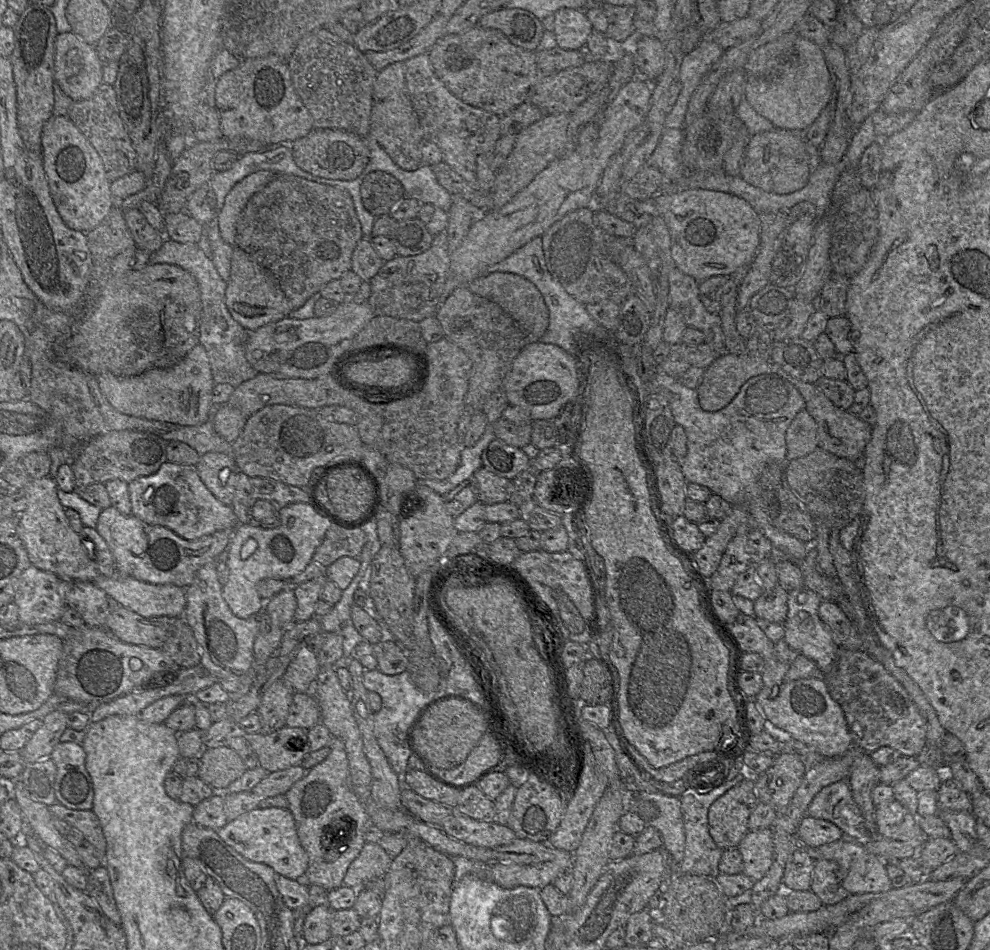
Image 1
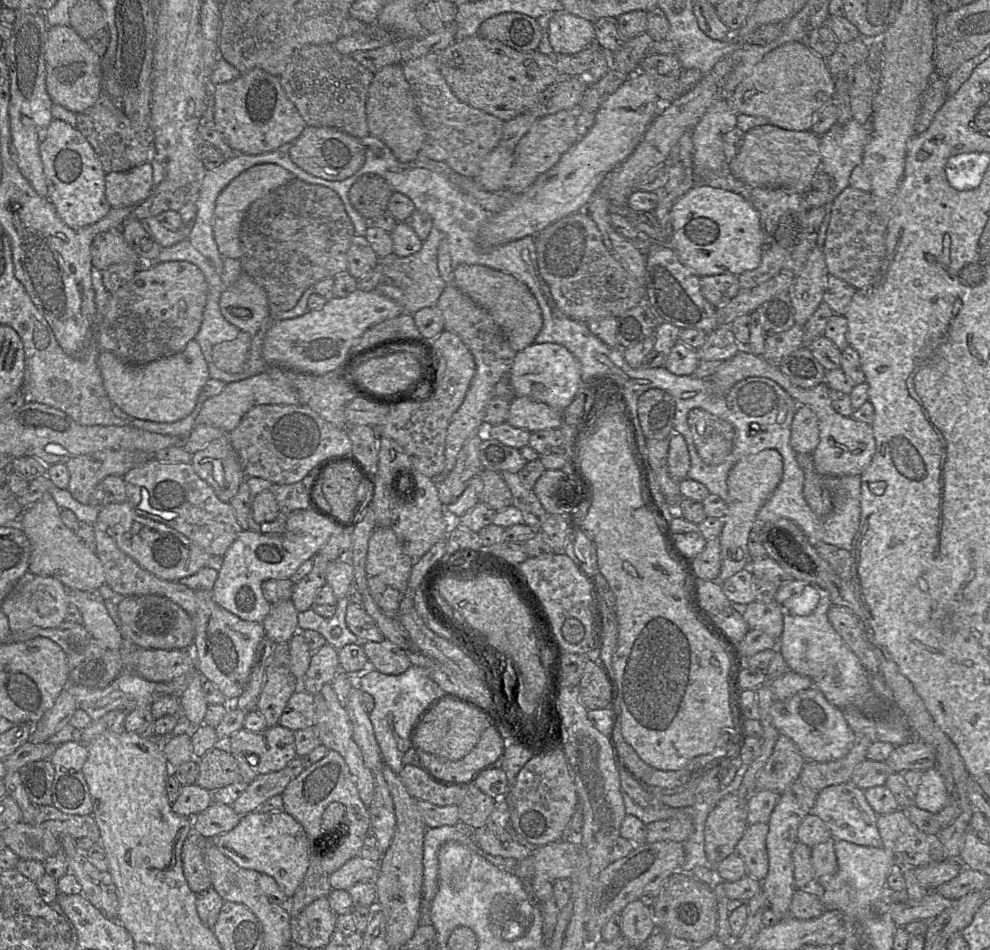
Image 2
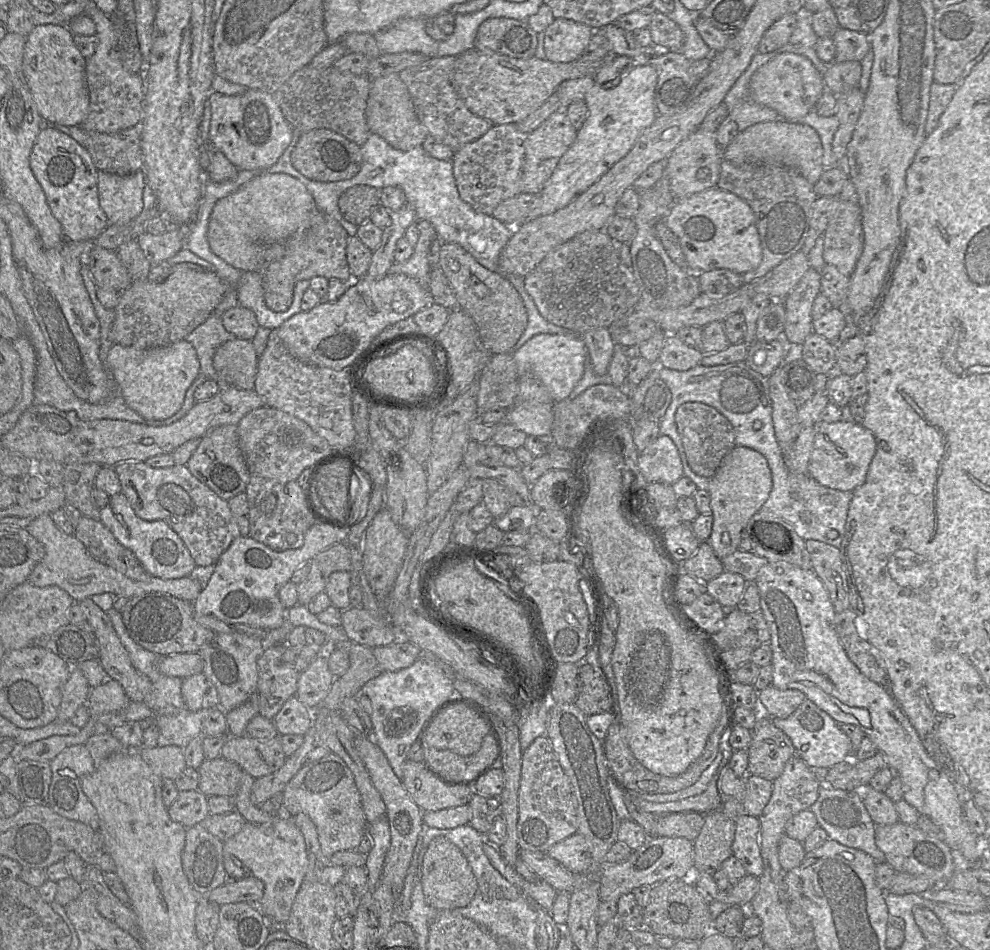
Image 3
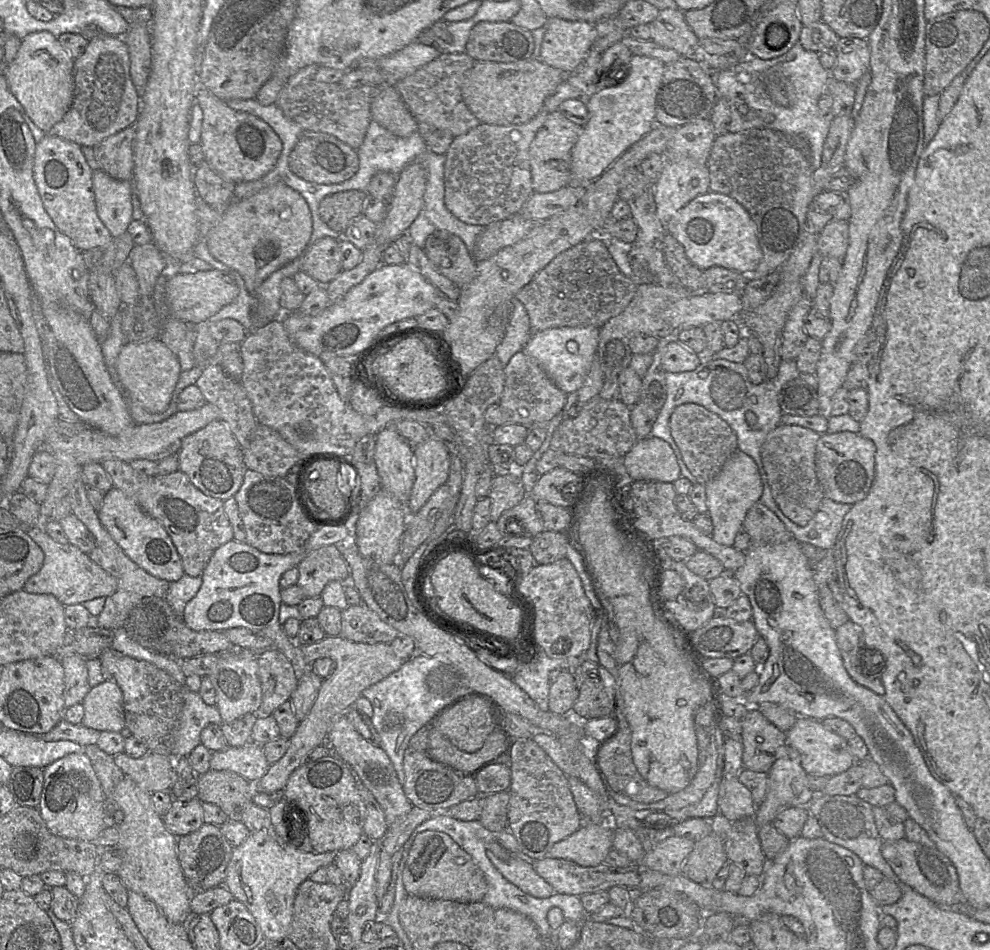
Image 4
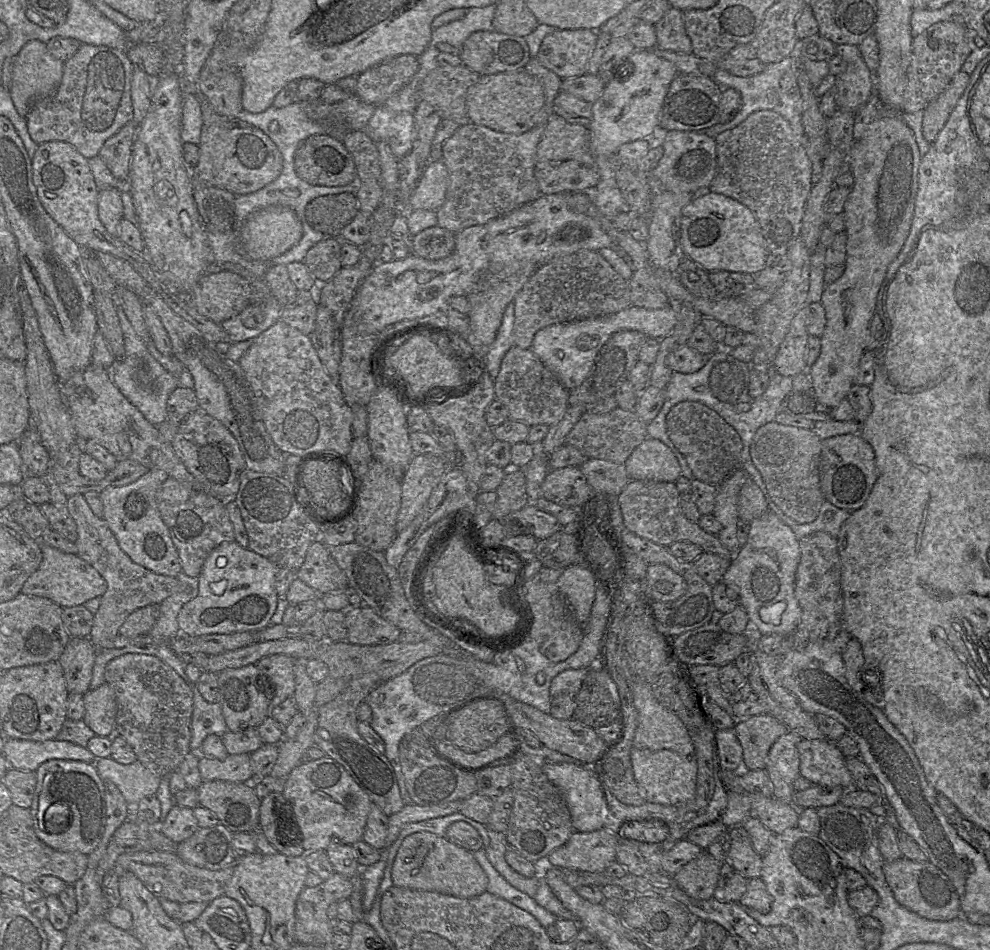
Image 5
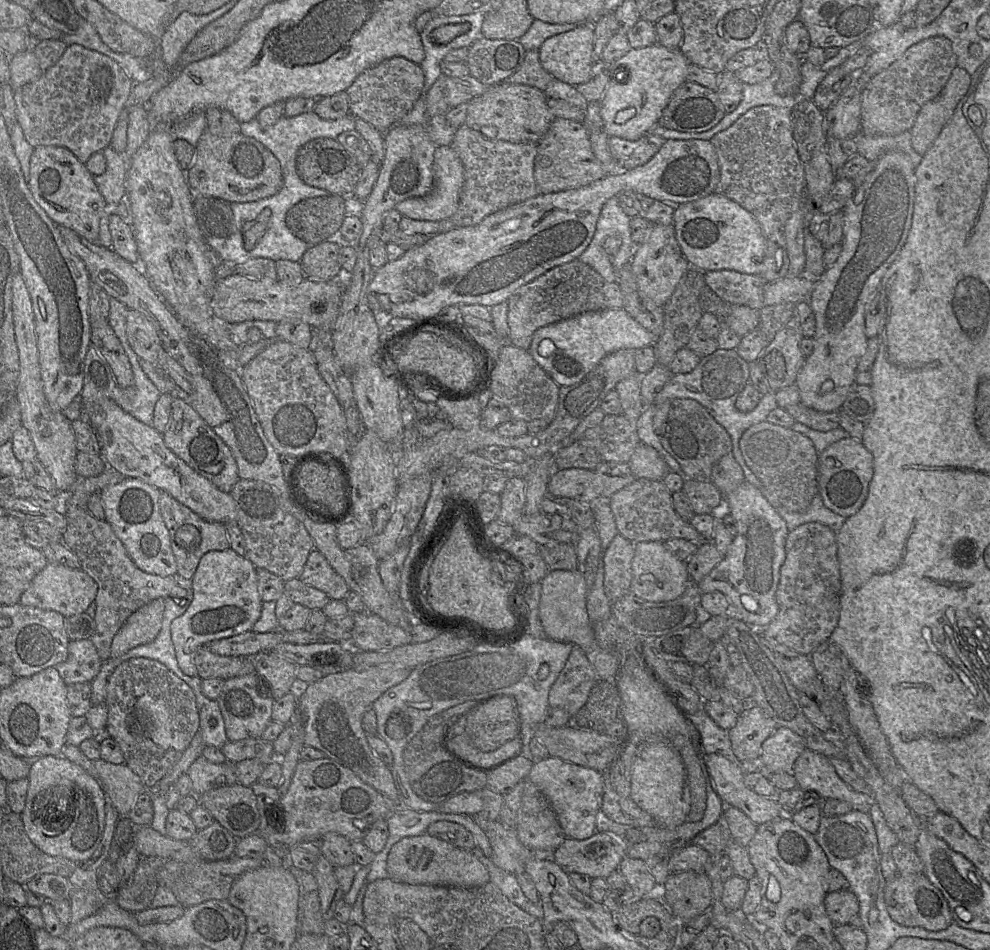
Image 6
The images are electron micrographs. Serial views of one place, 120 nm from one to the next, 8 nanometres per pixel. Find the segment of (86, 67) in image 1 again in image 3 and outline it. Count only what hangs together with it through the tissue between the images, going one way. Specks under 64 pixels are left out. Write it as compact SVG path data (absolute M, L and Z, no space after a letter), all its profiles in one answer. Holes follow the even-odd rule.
M54 24L35 26L27 36L23 73L37 110L47 124L80 126L88 114L86 58L76 47L73 36L67 25Z

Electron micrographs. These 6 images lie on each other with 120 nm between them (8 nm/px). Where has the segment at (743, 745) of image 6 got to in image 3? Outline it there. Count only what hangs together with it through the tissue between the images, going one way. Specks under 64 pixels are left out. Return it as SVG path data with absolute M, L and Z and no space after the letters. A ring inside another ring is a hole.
M771 717L756 721L750 731L747 775L773 782L781 775L788 760L795 755L795 748L789 737L773 724Z

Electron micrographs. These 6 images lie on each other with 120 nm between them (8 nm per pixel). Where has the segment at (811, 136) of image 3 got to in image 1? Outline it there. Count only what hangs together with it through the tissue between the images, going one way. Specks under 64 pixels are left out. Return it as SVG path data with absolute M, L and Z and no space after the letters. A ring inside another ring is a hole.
M775 128L750 135L745 148L740 177L749 184L771 193L789 194L802 189L811 174L803 133Z

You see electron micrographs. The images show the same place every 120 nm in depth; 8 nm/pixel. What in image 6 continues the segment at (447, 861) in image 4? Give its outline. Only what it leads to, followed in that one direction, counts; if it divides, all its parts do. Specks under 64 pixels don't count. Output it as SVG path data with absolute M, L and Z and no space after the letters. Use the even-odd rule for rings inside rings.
M427 834L406 837L394 844L387 858L387 873L389 879L410 885L473 888L490 881L487 869L472 850L458 848Z

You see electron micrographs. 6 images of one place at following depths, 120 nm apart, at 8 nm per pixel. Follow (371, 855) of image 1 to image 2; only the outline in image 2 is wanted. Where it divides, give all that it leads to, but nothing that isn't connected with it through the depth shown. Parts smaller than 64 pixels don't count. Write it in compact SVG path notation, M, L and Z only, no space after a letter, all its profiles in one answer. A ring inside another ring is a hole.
M356 856L329 875L329 884L333 890L348 891L358 882L374 882L377 873L378 862Z

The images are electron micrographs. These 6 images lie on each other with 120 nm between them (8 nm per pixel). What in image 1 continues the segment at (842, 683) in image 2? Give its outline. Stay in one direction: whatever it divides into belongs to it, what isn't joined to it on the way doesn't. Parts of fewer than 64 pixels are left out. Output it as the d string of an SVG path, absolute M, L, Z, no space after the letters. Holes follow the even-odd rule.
M805 586L788 592L788 612L783 623L785 629L783 640L800 655L812 660L818 667L821 677L831 672L840 649L829 628L819 617L819 606L822 602L823 599L819 594Z

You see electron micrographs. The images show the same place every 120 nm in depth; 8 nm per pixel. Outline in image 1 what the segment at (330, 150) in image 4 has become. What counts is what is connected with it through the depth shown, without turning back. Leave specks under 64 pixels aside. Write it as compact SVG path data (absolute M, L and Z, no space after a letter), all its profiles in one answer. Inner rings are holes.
M313 129L290 144L296 165L315 176L334 180L353 180L366 167L370 151L365 138L339 129Z

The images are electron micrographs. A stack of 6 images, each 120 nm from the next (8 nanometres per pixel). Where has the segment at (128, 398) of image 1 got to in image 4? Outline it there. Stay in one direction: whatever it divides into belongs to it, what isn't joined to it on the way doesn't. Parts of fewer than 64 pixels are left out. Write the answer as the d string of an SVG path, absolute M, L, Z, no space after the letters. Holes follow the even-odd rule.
M158 338L126 343L119 353L116 368L127 394L123 395L151 413L167 409L182 372L178 357Z

